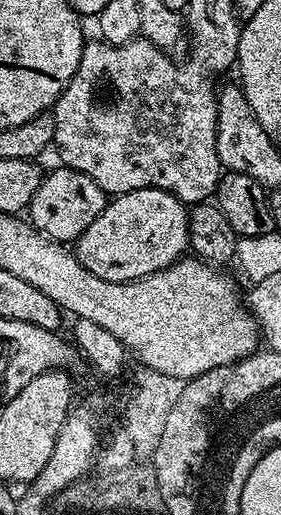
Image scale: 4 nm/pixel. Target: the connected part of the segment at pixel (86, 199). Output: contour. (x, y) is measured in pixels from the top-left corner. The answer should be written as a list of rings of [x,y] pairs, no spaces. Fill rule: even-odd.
[[[58,166],[55,172],[47,171],[43,175],[36,194],[30,200],[28,219],[48,238],[74,242],[80,234],[84,234],[84,230],[88,230],[88,226],[92,226],[92,222],[96,222],[107,203],[108,193],[96,186],[96,182],[88,178],[88,174],[80,174],[80,170]]]

